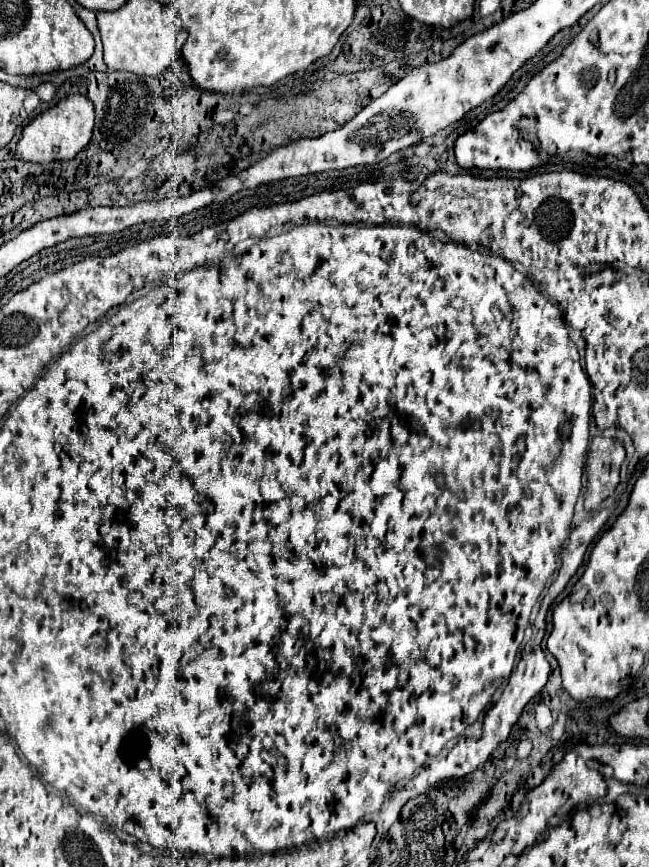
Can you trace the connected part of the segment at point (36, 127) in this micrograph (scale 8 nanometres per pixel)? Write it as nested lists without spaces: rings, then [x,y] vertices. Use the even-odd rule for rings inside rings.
[[[69,95],[67,99],[59,101],[59,105],[37,115],[23,129],[15,155],[19,155],[21,161],[35,161],[35,163],[69,161],[91,141],[93,125],[95,125],[95,109],[91,101],[83,95]]]

